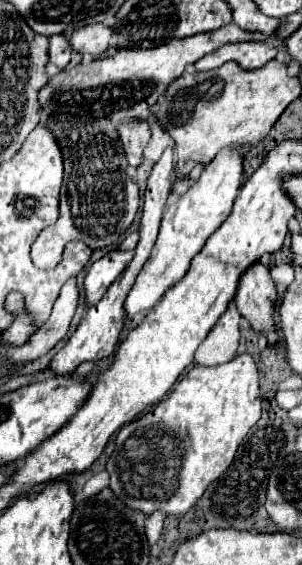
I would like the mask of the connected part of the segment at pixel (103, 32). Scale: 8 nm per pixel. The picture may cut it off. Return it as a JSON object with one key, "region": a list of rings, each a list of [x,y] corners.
{"region":[[[91,23],[81,29],[75,29],[71,35],[71,47],[77,53],[91,53],[101,57],[109,49],[109,41],[117,35],[113,27],[107,27],[103,23]]]}

